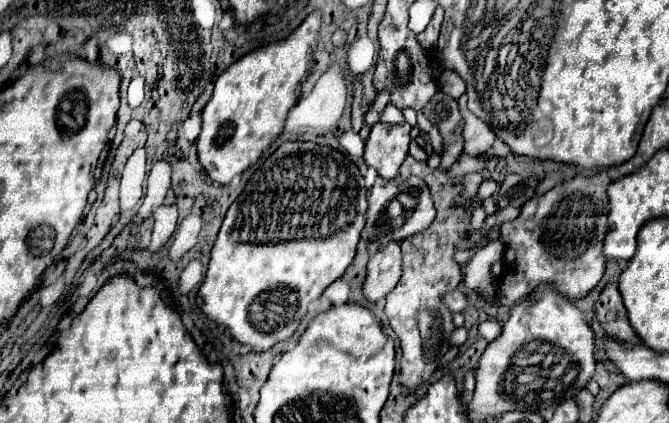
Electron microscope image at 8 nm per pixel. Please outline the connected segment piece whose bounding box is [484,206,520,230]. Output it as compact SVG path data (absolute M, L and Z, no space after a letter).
M508 206L503 210L497 211L495 214L488 216L484 222L484 228L490 230L492 226L502 225L505 222L516 219L520 214L520 208Z

